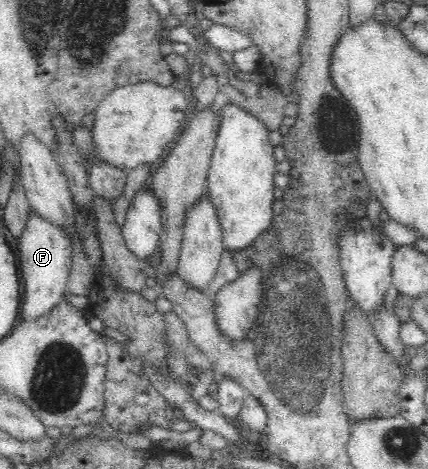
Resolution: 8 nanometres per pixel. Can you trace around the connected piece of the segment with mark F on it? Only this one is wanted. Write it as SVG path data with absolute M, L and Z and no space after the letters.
M31 211L20 235L20 268L25 298L21 301L18 322L31 320L52 309L65 295L72 267L71 237L60 226Z

